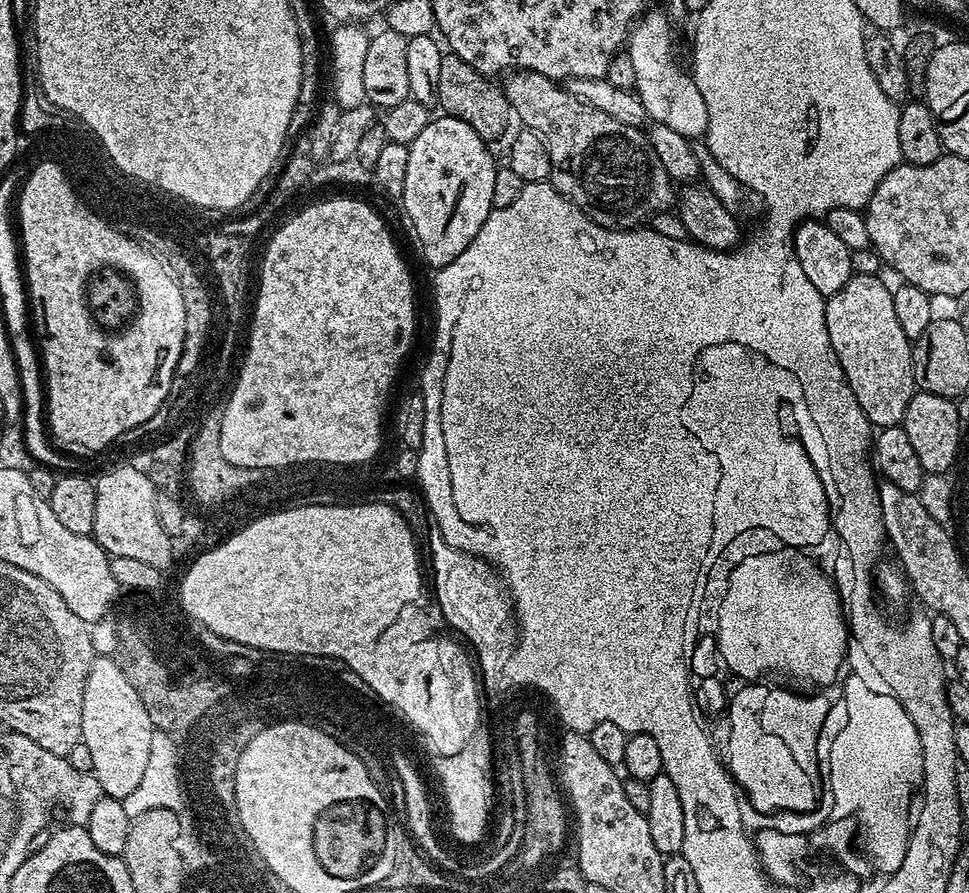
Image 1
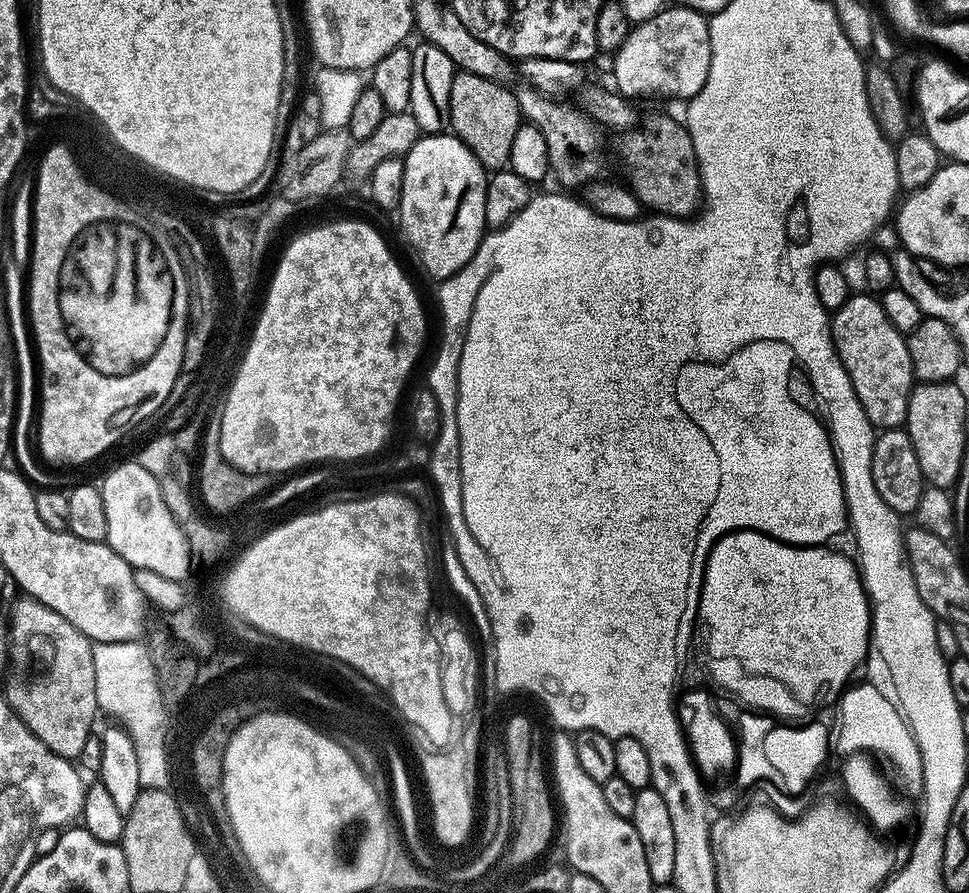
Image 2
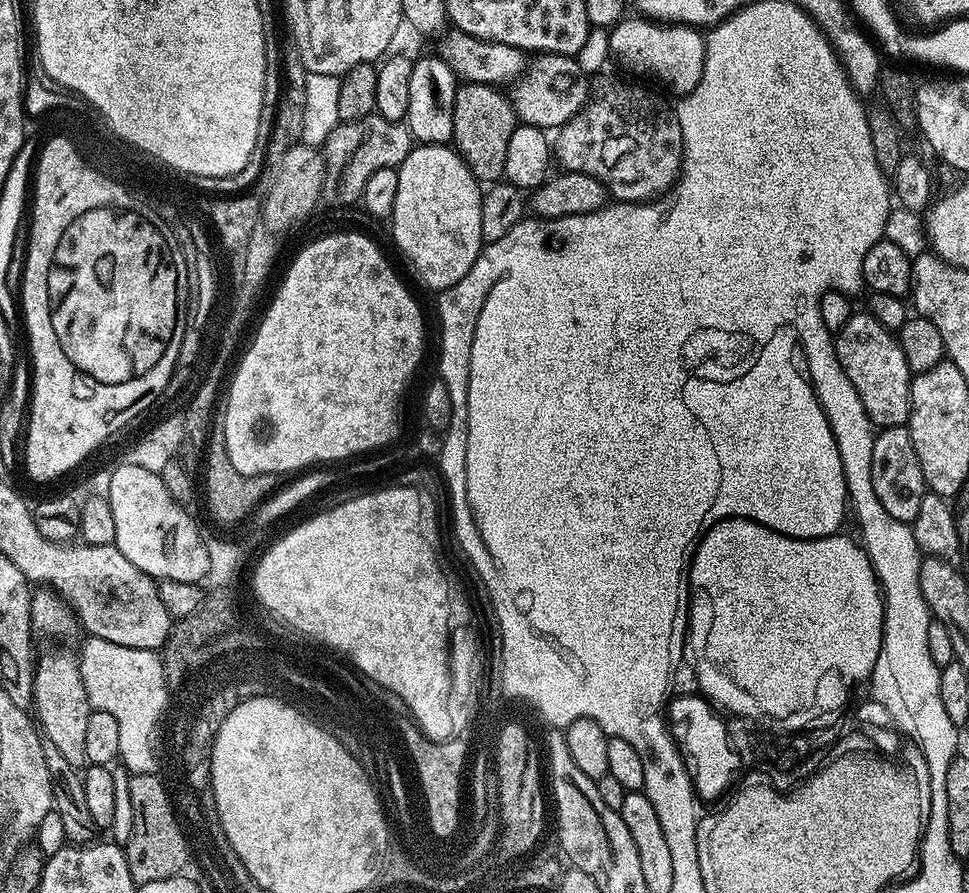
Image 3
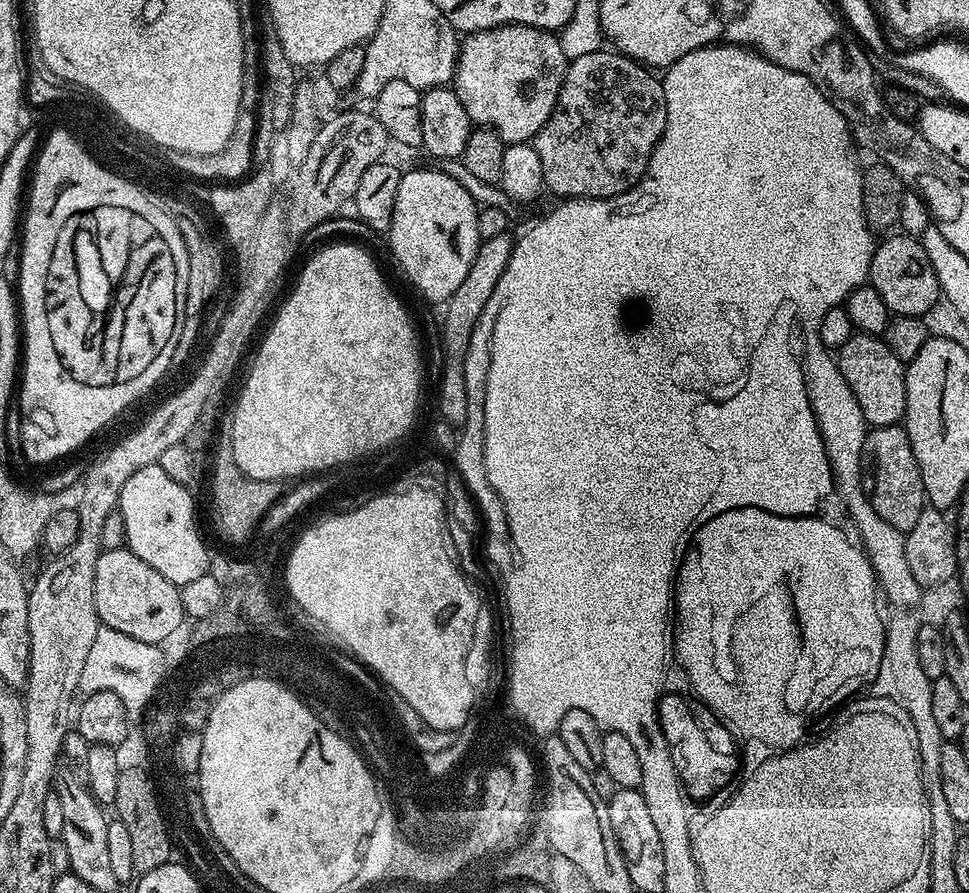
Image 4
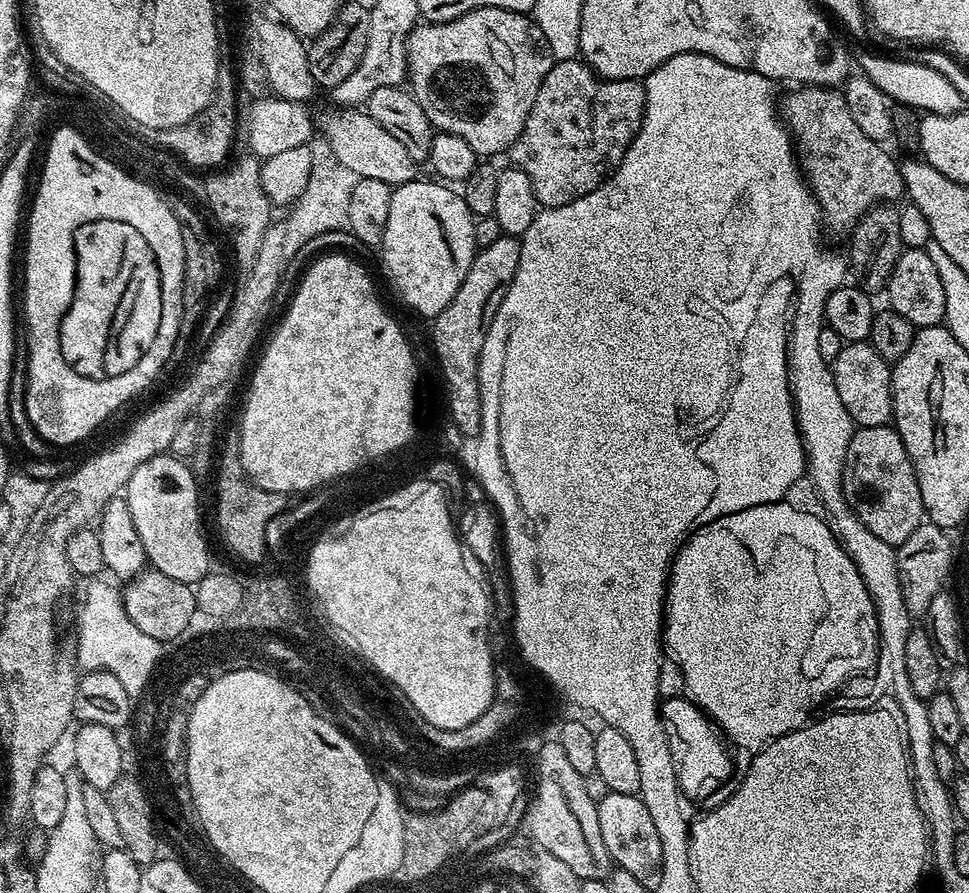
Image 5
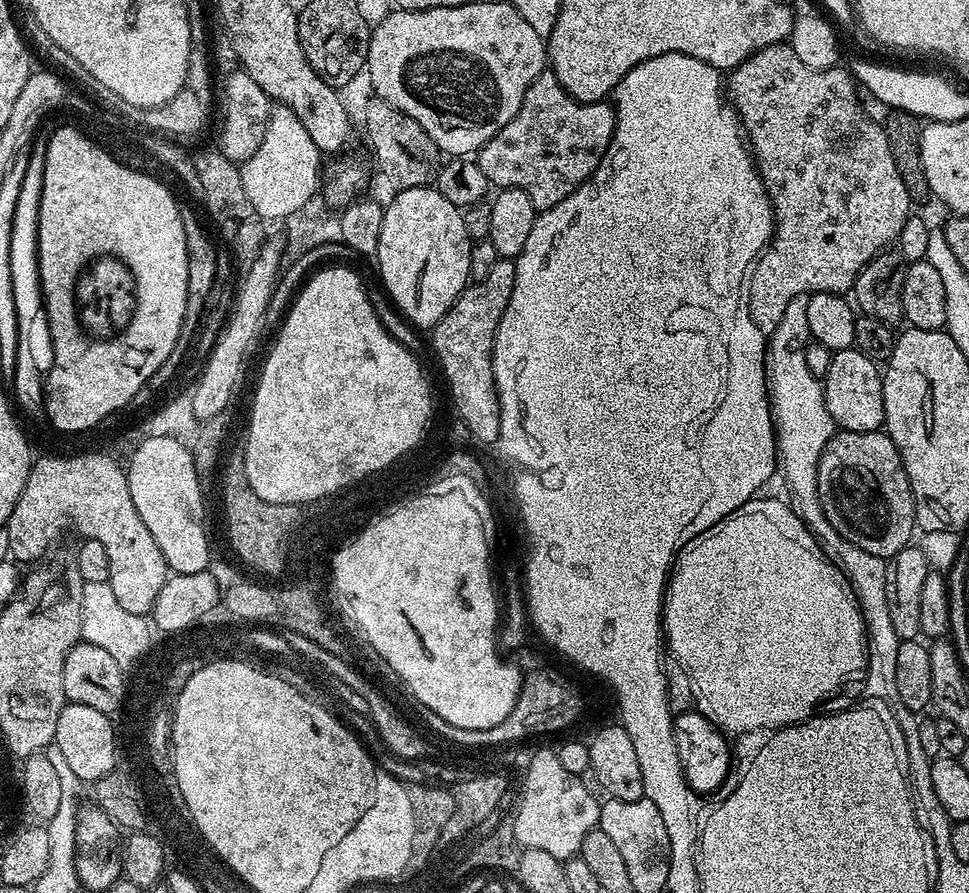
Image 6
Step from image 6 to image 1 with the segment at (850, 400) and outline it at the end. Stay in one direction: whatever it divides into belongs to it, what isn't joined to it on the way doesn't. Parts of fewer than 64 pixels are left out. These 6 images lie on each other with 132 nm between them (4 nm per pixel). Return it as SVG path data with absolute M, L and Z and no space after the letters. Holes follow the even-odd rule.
M853 274L850 282L846 282L846 286L838 290L838 294L827 297L824 305L826 334L830 334L830 346L834 346L834 354L846 374L850 390L854 390L854 398L858 398L858 406L862 406L868 423L877 429L903 425L906 406L910 406L910 398L917 391L916 379L912 377L913 341L902 334L902 325L894 315L892 288L884 285L880 279L879 275Z

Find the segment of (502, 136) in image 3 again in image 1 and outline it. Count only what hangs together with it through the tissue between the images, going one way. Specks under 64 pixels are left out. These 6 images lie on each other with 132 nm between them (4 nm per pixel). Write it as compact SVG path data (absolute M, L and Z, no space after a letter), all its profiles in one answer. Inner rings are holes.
M451 50L444 52L442 67L438 73L438 108L441 113L466 122L485 142L493 142L508 128L508 116L513 115L508 99L504 97L504 89L495 79L474 70L462 58L458 58Z

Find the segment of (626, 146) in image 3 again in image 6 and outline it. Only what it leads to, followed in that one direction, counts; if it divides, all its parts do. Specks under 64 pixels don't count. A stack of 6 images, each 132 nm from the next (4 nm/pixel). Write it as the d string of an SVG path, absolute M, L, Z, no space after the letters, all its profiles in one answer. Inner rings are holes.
M545 70L534 78L534 82L530 82L530 90L526 90L526 98L518 114L514 114L514 118L510 118L510 122L506 122L506 126L502 126L502 130L498 130L498 134L494 134L494 138L490 138L490 142L475 153L474 159L482 174L486 174L489 185L497 189L526 190L537 210L553 208L562 202L562 198L574 194L574 190L578 190L578 186L582 186L592 177L594 170L598 170L615 129L616 109L611 103L578 102L564 89L562 82L558 82L552 71Z

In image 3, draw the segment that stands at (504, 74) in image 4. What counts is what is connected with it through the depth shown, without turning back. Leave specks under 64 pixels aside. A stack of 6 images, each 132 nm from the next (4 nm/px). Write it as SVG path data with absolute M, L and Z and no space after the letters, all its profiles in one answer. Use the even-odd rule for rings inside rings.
M553 52L533 55L523 75L516 80L513 92L510 92L517 121L535 128L559 130L588 103L590 99L588 80L589 77L573 57L559 56Z

